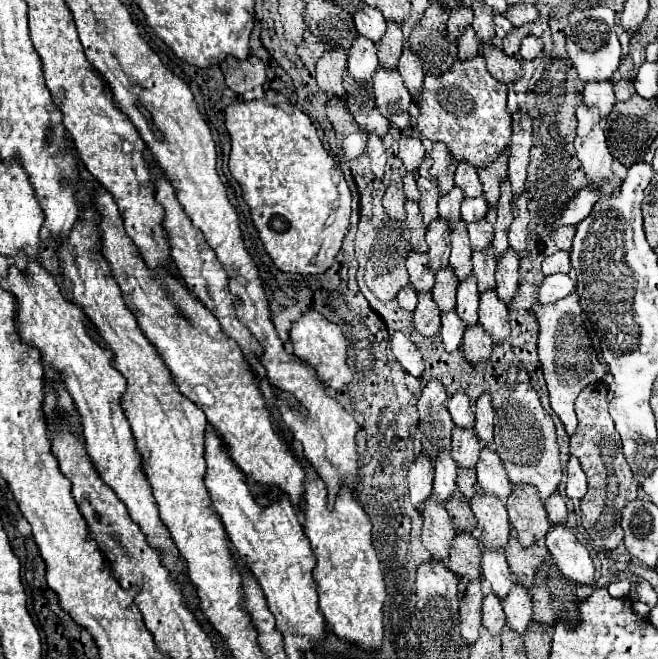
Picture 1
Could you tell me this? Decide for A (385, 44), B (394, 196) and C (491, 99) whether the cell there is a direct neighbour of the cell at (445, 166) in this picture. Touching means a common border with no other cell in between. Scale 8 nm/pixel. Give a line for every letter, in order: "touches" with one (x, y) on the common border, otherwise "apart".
A: apart
B: apart
C: touches (448, 150)

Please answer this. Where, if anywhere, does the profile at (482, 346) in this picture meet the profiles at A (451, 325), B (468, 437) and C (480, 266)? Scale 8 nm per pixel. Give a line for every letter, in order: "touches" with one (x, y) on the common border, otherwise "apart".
A: touches (462, 336)
B: apart
C: apart

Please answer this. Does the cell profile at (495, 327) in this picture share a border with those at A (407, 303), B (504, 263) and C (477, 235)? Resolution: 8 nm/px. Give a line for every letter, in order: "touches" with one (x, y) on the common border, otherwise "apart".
A: apart
B: touches (500, 297)
C: apart

